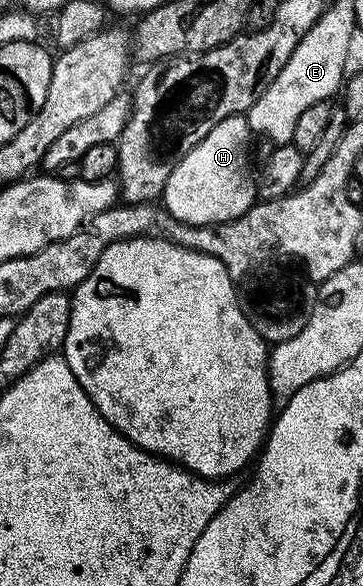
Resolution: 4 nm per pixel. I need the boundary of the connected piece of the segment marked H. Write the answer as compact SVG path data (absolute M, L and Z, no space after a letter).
M235 114L222 120L203 138L170 172L170 180L162 195L163 209L173 214L180 222L191 226L216 226L242 216L253 206L258 198L258 186L254 181L254 170L248 167L248 138L250 131L244 114Z

